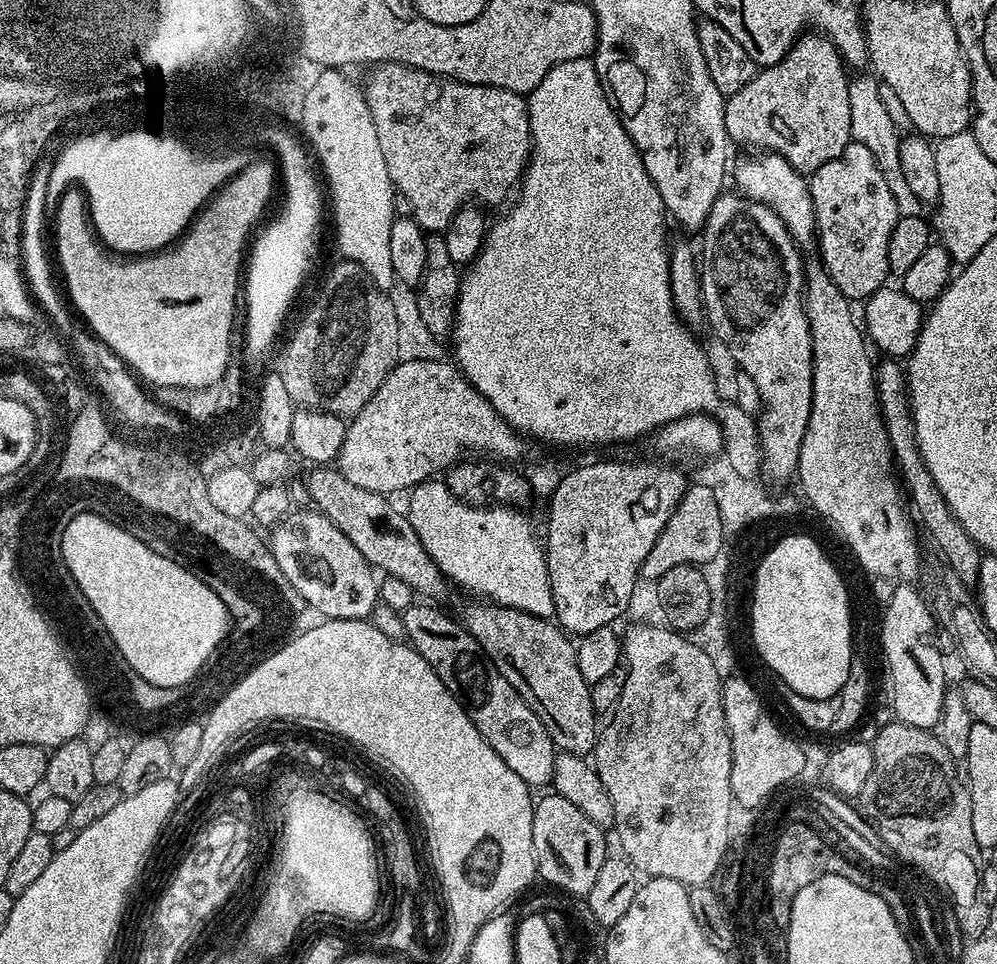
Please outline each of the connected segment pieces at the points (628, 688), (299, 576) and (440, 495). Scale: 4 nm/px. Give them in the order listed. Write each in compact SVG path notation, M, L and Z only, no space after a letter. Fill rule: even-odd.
M644 624L641 628L632 628L627 633L626 631L622 636L622 660L626 665L628 664L628 672L624 676L624 689L620 695L620 701L616 704L614 711L611 713L608 725L603 725L602 731L599 733L596 746L594 749L594 767L598 778L602 778L602 786L606 786L606 794L610 794L610 802L614 802L614 822L616 823L614 829L614 835L620 839L620 844L624 849L622 849L623 855L627 859L631 860L633 868L639 870L645 877L651 878L657 876L658 878L674 878L678 882L682 882L686 886L692 886L692 864L694 862L714 862L714 866L717 866L717 863L720 858L721 848L724 848L725 841L725 820L728 817L728 765L732 762L732 747L730 746L730 734L728 733L728 727L726 726L726 718L724 717L724 707L722 706L722 694L720 689L722 687L722 677L720 675L720 669L717 664L710 660L710 656L706 654L705 650L700 650L694 642L684 634L681 634L667 626L661 626L661 628L651 628L650 625Z
M319 510L291 513L288 528L271 529L270 547L299 599L329 620L368 620L378 603L378 576L358 546Z
M429 478L411 489L406 507L410 526L418 534L426 554L444 571L453 585L473 592L473 597L487 598L491 603L504 608L517 608L526 614L555 617L556 607L548 582L548 558L545 549L536 541L536 532L528 520L520 520L515 507L512 506L477 506L465 504L453 496L447 483L440 478Z

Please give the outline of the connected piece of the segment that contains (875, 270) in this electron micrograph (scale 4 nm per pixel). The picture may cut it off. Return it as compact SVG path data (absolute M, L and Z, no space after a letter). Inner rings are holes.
M850 142L838 158L830 158L818 170L811 173L810 187L812 189L812 201L816 211L816 230L818 244L820 240L820 256L824 259L823 271L842 290L849 301L863 302L873 296L879 288L889 283L888 247L890 246L890 234L894 230L896 221L900 219L899 208L894 202L894 194L890 194L890 186L870 150L864 144Z

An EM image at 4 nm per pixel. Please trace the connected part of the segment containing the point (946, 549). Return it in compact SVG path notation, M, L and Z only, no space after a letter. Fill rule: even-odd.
M888 358L885 361L884 365L876 368L876 395L880 401L880 414L884 418L884 428L888 431L888 442L892 446L892 455L898 465L898 472L902 480L902 475L904 475L903 483L906 485L907 495L914 505L915 515L918 520L918 515L920 515L919 523L922 528L922 523L924 523L929 538L936 543L937 550L944 555L944 560L948 563L947 571L958 577L966 586L975 585L980 579L981 550L972 541L970 534L966 534L962 522L958 522L958 518L942 498L934 478L930 478L930 470L926 470L926 462L922 458L916 441L916 431L912 421L912 401L908 399L905 369L901 365L899 368L896 365L899 363L895 359ZM914 503L916 503L916 508Z

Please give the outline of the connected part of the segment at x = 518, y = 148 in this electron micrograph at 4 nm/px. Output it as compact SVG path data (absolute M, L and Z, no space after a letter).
M377 64L369 72L372 73L369 74L368 85L363 86L362 93L365 104L369 108L370 118L374 122L374 131L378 136L378 145L381 147L382 157L385 158L386 170L389 171L389 178L395 185L395 191L406 194L406 198L410 198L414 219L425 233L443 233L452 220L452 215L473 198L479 201L481 205L500 204L508 195L510 195L509 197L513 195L514 189L523 177L528 157L532 151L528 101L521 93L511 92L505 88L482 86L481 84L461 84L458 80L450 80L443 76L431 76L428 72L423 72L417 68L408 68L405 64Z

